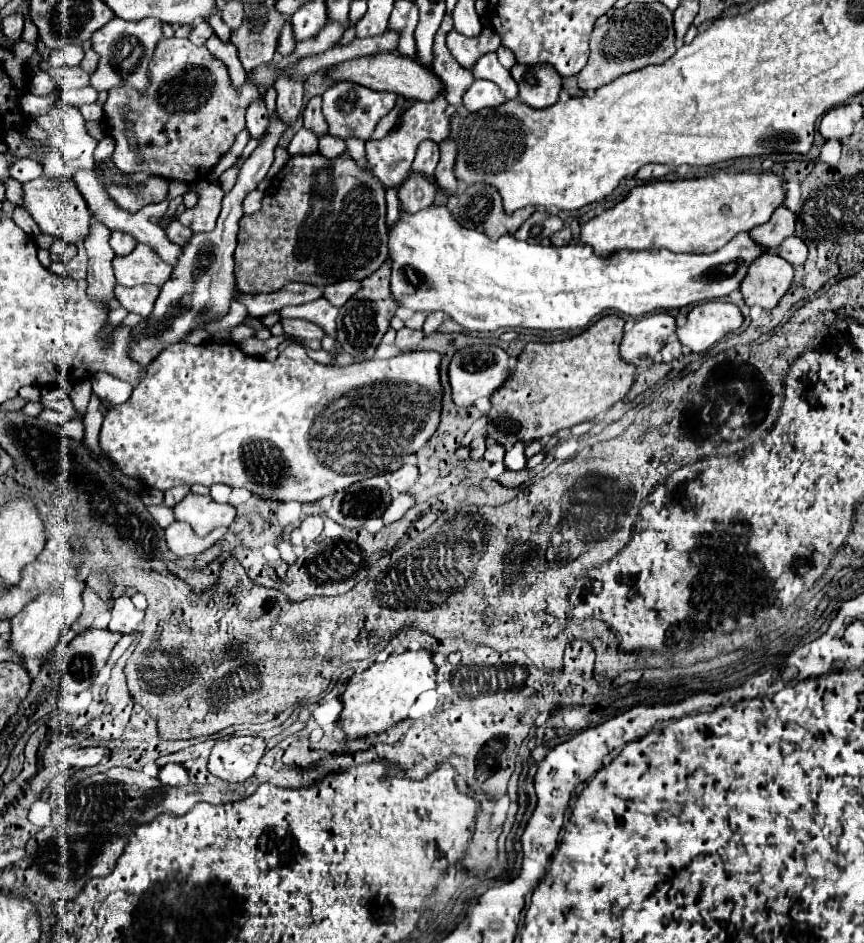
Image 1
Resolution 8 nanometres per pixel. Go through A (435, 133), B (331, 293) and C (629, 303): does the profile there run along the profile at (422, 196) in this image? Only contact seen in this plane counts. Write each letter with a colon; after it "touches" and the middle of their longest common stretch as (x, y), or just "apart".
A: touches (404, 179)
B: apart
C: touches (417, 210)

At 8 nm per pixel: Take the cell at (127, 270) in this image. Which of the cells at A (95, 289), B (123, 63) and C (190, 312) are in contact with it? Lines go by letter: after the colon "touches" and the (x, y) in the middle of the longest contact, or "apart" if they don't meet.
A: touches (113, 270)
B: apart
C: touches (168, 280)

